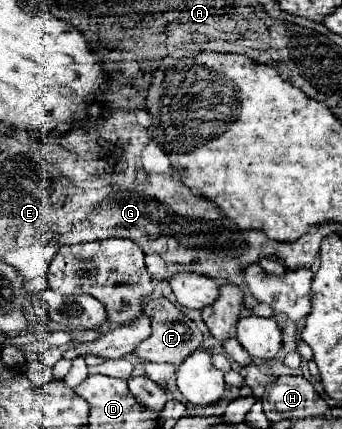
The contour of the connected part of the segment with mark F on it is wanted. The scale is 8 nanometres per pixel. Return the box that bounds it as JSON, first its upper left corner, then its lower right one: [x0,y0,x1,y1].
[133,299,203,367]

